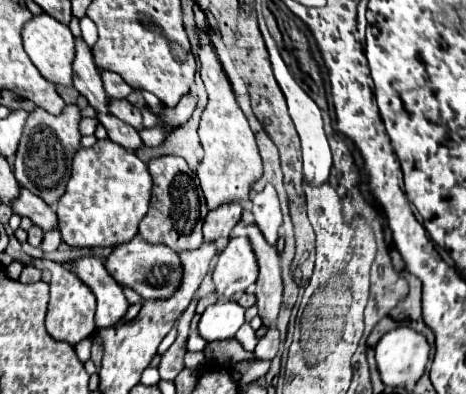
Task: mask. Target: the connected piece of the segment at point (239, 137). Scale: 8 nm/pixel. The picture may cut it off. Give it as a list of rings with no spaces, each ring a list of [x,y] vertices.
[[[195,23],[199,29],[199,61],[201,61],[201,79],[209,93],[209,103],[203,109],[201,123],[199,123],[199,139],[205,149],[205,157],[197,169],[197,177],[201,181],[203,195],[207,199],[209,209],[217,209],[227,201],[245,201],[249,199],[251,185],[261,177],[261,157],[257,151],[255,135],[249,129],[247,117],[243,115],[241,107],[235,101],[231,83],[221,67],[219,55],[211,43],[211,29],[207,25]]]

